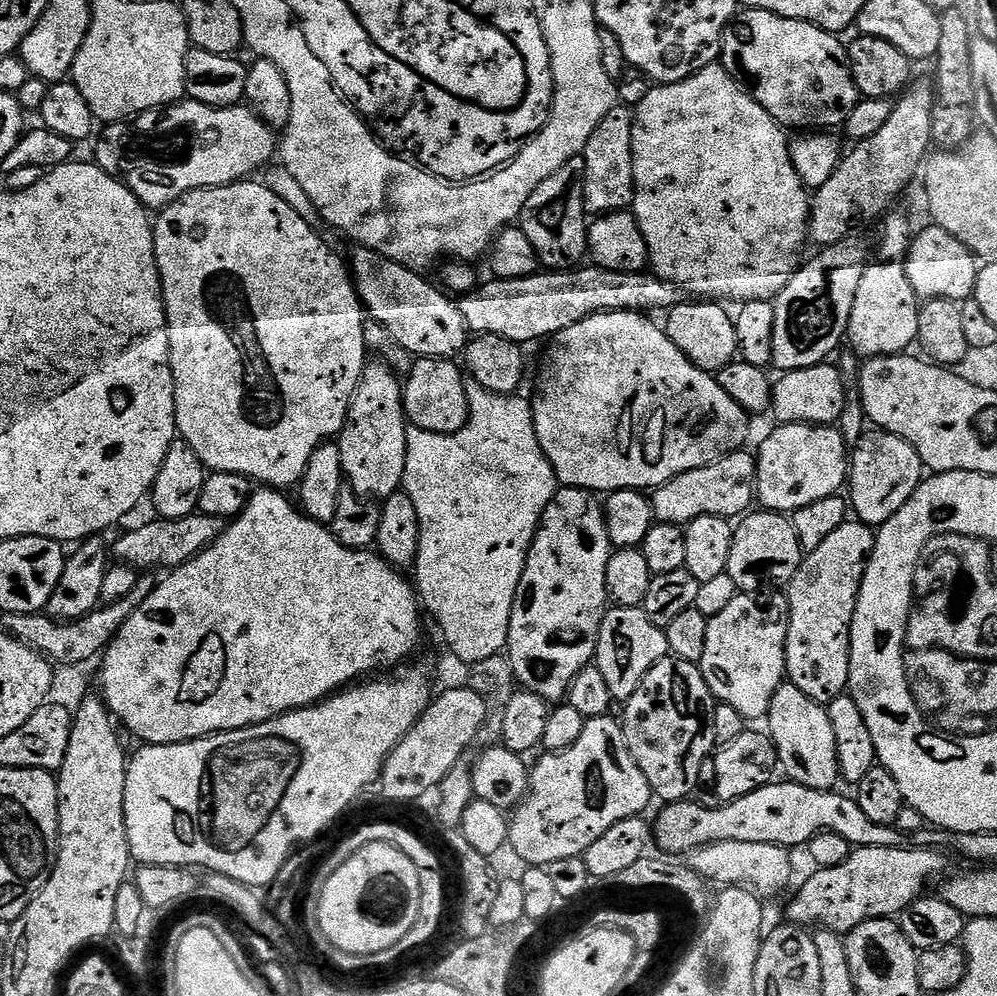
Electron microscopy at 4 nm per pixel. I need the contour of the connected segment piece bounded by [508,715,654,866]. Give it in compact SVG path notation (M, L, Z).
M611 715L599 716L593 720L584 721L584 729L582 730L582 738L578 738L578 742L574 742L574 746L570 746L564 752L545 751L544 757L530 768L528 778L528 794L524 797L524 801L511 813L508 821L508 844L510 848L516 851L516 856L528 866L547 866L554 862L559 862L561 858L574 858L575 856L584 856L590 846L594 846L598 842L598 838L602 838L602 834L606 834L606 830L610 830L610 826L618 826L623 820L629 820L635 816L647 813L648 803L653 803L652 787L650 782L646 782L646 774L642 774L642 770L638 770L638 762L634 762L634 758L630 758L630 746L626 746L626 738L624 737L624 729L619 719L612 720Z

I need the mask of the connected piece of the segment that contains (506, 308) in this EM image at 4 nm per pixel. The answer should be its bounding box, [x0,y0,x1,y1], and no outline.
[458,266,685,346]

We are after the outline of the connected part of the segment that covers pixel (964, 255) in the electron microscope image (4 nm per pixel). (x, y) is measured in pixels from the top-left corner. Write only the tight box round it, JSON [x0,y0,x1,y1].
[906,226,981,302]

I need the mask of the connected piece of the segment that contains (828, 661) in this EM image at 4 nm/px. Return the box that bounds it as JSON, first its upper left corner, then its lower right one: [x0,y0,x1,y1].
[786,518,876,706]

